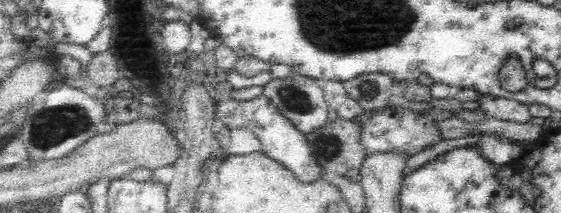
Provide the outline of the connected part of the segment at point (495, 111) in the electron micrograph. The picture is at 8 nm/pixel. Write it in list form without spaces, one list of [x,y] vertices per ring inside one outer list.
[[[481,95],[477,104],[479,104],[479,108],[483,110],[485,116],[492,116],[492,118],[499,120],[525,124],[531,118],[529,105],[519,101],[494,97],[493,95]]]

